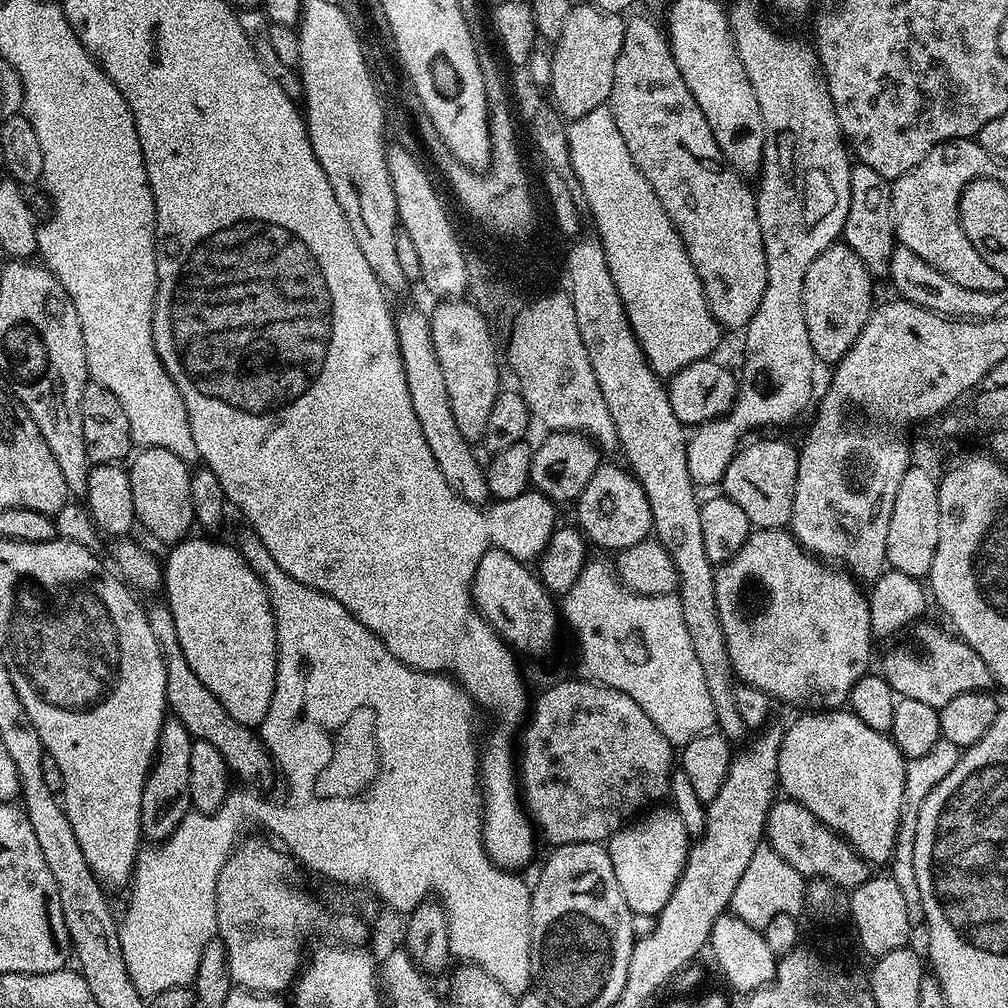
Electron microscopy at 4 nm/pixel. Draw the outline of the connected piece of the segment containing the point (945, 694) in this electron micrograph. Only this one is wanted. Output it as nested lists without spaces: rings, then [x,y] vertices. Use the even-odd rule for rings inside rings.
[[[924,623],[911,625],[906,635],[897,639],[893,643],[897,644],[884,656],[882,675],[897,697],[914,698],[939,710],[946,702],[958,698],[958,694],[986,692],[993,687],[990,666],[974,654],[969,644],[951,631],[943,632],[936,624]]]

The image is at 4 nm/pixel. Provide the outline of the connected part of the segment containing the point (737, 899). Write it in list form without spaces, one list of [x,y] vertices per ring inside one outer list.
[[[762,846],[754,850],[754,858],[750,858],[750,866],[746,866],[746,874],[738,882],[734,890],[734,898],[730,905],[731,915],[742,918],[750,926],[761,930],[770,922],[770,918],[775,918],[777,914],[790,914],[794,917],[801,915],[800,911],[805,911],[805,877],[790,866],[773,848]]]

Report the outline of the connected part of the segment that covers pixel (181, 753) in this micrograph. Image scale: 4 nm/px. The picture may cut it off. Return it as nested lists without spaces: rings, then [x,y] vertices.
[[[175,718],[165,719],[160,737],[156,743],[156,755],[148,778],[142,790],[142,810],[140,811],[140,835],[148,842],[163,842],[178,830],[182,818],[193,811],[190,798],[190,746],[192,735]]]

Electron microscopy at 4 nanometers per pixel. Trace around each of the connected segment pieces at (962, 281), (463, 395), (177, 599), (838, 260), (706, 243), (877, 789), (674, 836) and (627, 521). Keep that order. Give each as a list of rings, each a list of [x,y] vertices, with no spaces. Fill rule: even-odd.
[[[928,153],[906,174],[892,185],[892,221],[896,227],[896,239],[903,247],[914,250],[930,266],[934,266],[950,282],[979,292],[1001,292],[1006,277],[998,274],[974,250],[966,230],[960,225],[960,195],[972,180],[972,160],[948,160],[948,156],[929,156]]]
[[[444,300],[437,303],[440,305],[430,312],[430,323],[438,366],[442,366],[446,394],[450,394],[450,410],[454,410],[454,422],[458,422],[458,430],[462,430],[469,442],[476,442],[480,435],[485,435],[490,410],[494,410],[502,384],[500,364],[496,361],[496,344],[488,329],[489,317],[481,314],[475,303],[464,302]]]
[[[185,538],[179,544],[171,545],[168,561],[163,561],[164,582],[162,585],[163,595],[166,597],[166,603],[170,614],[174,618],[174,630],[178,634],[178,646],[182,646],[182,654],[186,658],[186,662],[190,662],[190,670],[194,670],[194,674],[198,674],[198,682],[202,682],[202,686],[206,686],[206,690],[210,690],[210,694],[214,694],[214,698],[218,698],[218,702],[222,702],[222,706],[226,706],[226,714],[230,714],[230,718],[234,718],[238,722],[242,722],[250,729],[255,729],[266,718],[266,710],[270,710],[270,698],[274,694],[274,682],[276,681],[276,619],[272,613],[270,606],[270,598],[268,591],[264,588],[264,583],[260,581],[260,575],[254,570],[250,570],[250,566],[246,562],[246,558],[242,558],[239,547],[228,544],[219,544],[218,541],[212,540],[216,538],[204,538],[208,540],[192,540],[193,538]]]
[[[843,242],[831,244],[829,248],[822,250],[822,254],[818,254],[818,258],[814,258],[814,262],[810,262],[810,270],[806,270],[806,282],[802,282],[802,310],[813,352],[821,363],[824,361],[835,364],[849,352],[850,346],[857,340],[874,307],[872,284],[874,277],[868,273],[862,258],[858,258],[858,254]]]
[[[628,16],[624,21],[624,33],[622,34],[622,50],[618,50],[618,62],[614,62],[614,82],[610,86],[608,103],[606,105],[614,114],[614,122],[622,134],[622,142],[626,142],[626,150],[630,150],[630,158],[636,163],[636,169],[650,182],[658,202],[666,210],[670,222],[676,228],[676,232],[682,238],[682,242],[688,251],[690,262],[698,274],[698,278],[704,284],[704,296],[708,300],[708,309],[712,311],[712,317],[719,322],[721,329],[738,328],[744,330],[755,311],[758,310],[758,302],[762,302],[762,294],[766,294],[766,250],[762,242],[762,226],[758,226],[758,210],[756,209],[756,193],[750,187],[747,188],[745,177],[735,172],[724,160],[722,150],[718,142],[714,142],[714,134],[710,134],[710,122],[706,122],[706,114],[702,114],[702,106],[694,102],[694,94],[690,94],[690,86],[682,82],[682,74],[678,74],[678,66],[674,62],[672,47],[668,45],[668,38],[663,27],[660,28],[652,20],[644,16]]]
[[[808,710],[797,716],[800,717],[789,728],[783,729],[784,737],[780,743],[780,753],[778,754],[776,774],[783,795],[789,800],[796,800],[802,806],[806,806],[806,810],[810,810],[810,814],[814,814],[814,818],[818,818],[830,830],[834,830],[844,837],[849,846],[864,860],[867,860],[869,865],[884,864],[888,859],[891,861],[896,851],[896,835],[900,825],[900,815],[904,809],[904,765],[906,763],[891,735],[878,730],[870,730],[870,726],[866,726],[866,722],[862,722],[862,718],[858,718],[851,710]]]
[[[664,806],[653,807],[648,810],[653,810],[653,812],[645,811],[639,818],[625,824],[606,844],[610,854],[610,862],[614,866],[614,878],[618,878],[618,886],[622,886],[622,898],[626,898],[626,906],[637,917],[655,918],[660,915],[662,906],[666,906],[666,902],[670,902],[670,894],[674,892],[674,886],[682,874],[684,863],[688,857],[690,837],[682,826],[682,818],[678,818],[675,808],[671,806],[660,807]]]
[[[601,463],[594,470],[594,478],[586,482],[586,490],[574,502],[576,520],[584,539],[589,545],[600,548],[621,550],[634,546],[653,535],[650,502],[646,498],[644,488],[636,481],[627,467],[619,468],[616,464]]]

